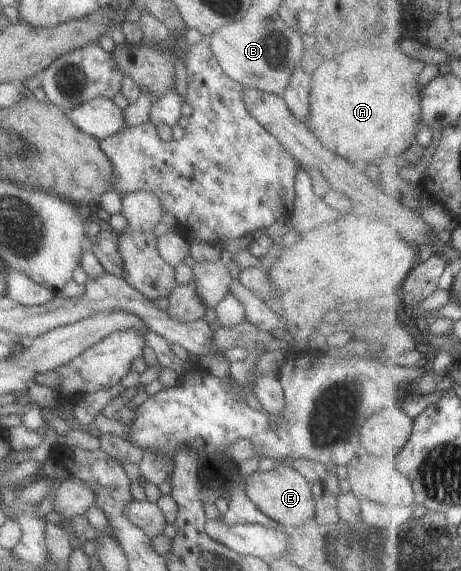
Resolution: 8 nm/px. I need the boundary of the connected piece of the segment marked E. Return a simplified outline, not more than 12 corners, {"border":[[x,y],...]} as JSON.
{"border":[[289,464],[245,477],[262,514],[292,528],[313,518],[309,483]]}

